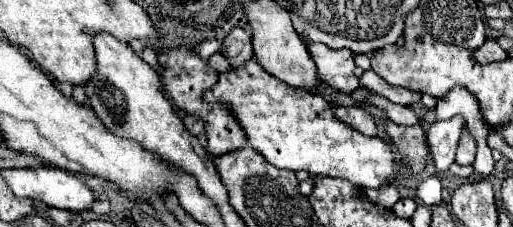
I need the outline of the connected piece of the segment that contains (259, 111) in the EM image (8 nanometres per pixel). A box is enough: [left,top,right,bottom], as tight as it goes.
[204,60,398,188]

